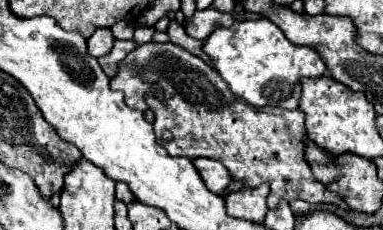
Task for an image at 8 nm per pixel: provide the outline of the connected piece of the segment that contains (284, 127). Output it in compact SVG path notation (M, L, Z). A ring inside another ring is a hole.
M142 43L138 49L134 49L120 65L118 69L130 67L134 69L144 81L156 83L162 87L162 99L156 95L146 95L146 105L154 113L154 135L156 141L170 153L170 155L184 155L192 161L200 157L216 159L220 161L232 175L232 179L246 181L248 187L260 185L264 181L270 183L270 195L268 195L268 207L274 209L280 199L292 201L292 199L304 199L308 203L334 203L346 209L346 203L332 191L328 191L310 171L306 159L304 159L304 145L302 137L304 131L304 113L302 111L286 111L280 107L252 107L244 103L244 99L236 99L232 91L228 91L228 85L220 79L220 75L204 63L200 57L190 55L186 49L174 45L174 43Z

